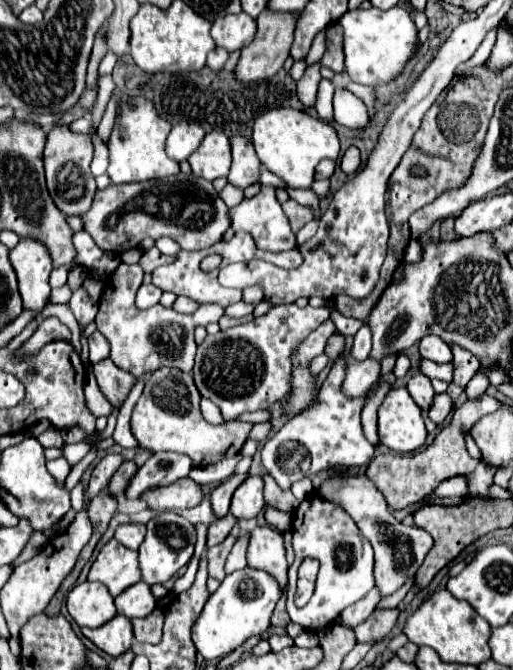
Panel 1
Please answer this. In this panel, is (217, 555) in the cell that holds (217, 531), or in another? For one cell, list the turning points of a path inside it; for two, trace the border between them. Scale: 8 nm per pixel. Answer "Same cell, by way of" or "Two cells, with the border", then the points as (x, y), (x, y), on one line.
Two cells, with the border (207, 548), (212, 548), (216, 545), (219, 545), (231, 533)

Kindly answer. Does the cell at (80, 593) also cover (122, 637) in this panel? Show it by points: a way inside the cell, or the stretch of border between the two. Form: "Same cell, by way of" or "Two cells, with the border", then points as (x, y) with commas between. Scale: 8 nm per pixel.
Two cells, with the border (96, 628), (105, 625), (106, 623), (108, 623), (108, 621), (111, 621), (117, 614)

